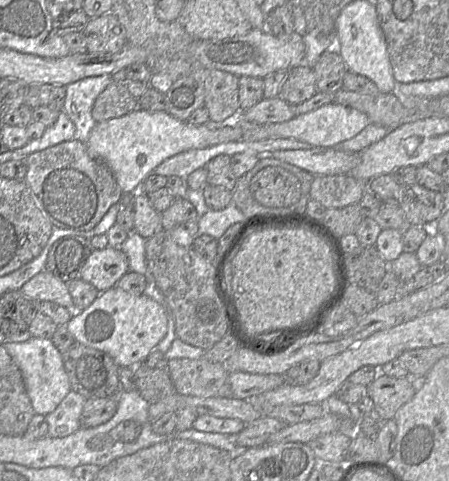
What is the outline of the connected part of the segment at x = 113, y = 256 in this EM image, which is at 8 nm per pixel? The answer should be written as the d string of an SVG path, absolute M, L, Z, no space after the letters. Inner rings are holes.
M106 247L93 250L86 260L80 278L92 284L99 292L116 286L129 271L127 256L121 249Z

